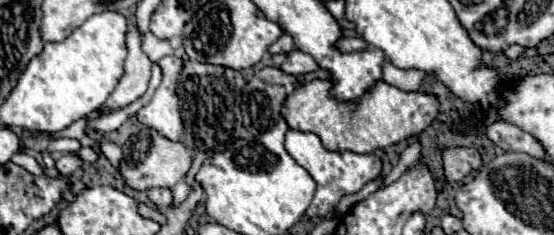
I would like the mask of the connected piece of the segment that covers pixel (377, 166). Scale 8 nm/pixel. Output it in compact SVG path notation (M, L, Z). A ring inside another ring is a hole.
M289 129L287 135L285 135L285 149L317 183L315 197L313 197L309 209L305 211L307 219L327 217L329 213L333 213L335 205L339 203L339 199L343 195L357 193L365 183L369 183L369 181L373 181L375 177L381 175L381 159L377 155L373 155L373 153L353 153L353 151L343 151L343 153L329 151L329 149L323 147L321 139L315 133L303 133L303 131Z

